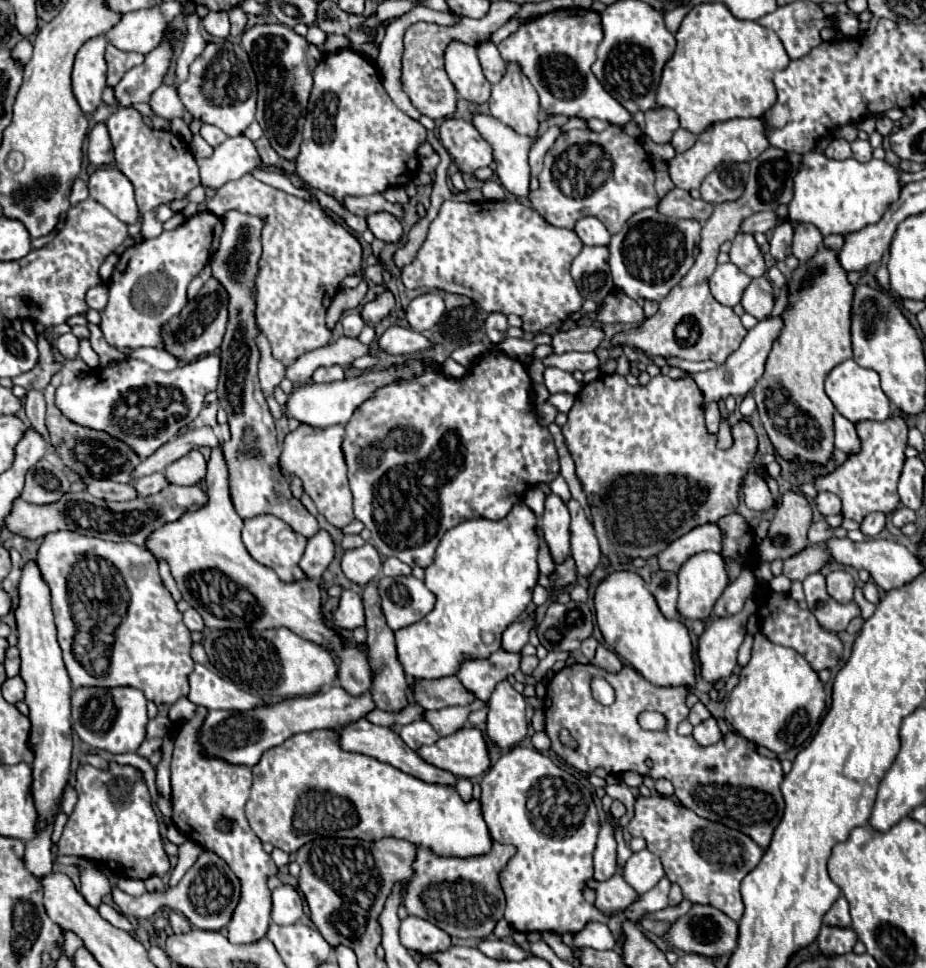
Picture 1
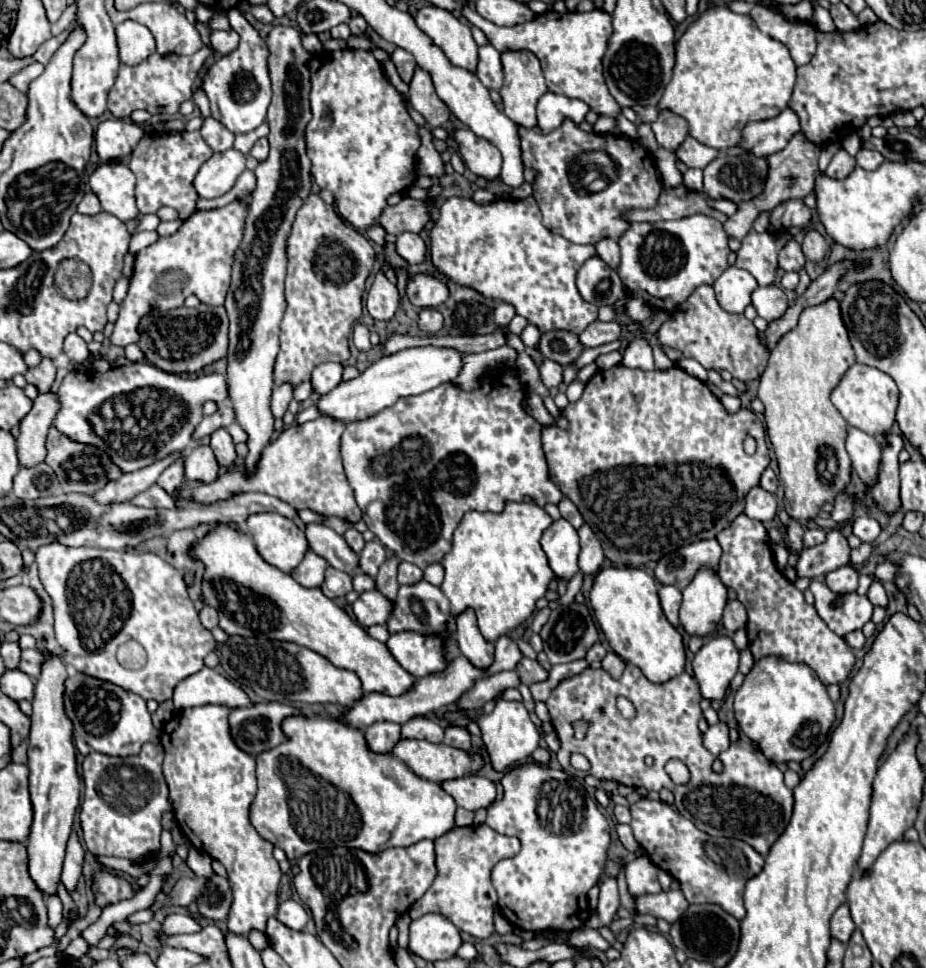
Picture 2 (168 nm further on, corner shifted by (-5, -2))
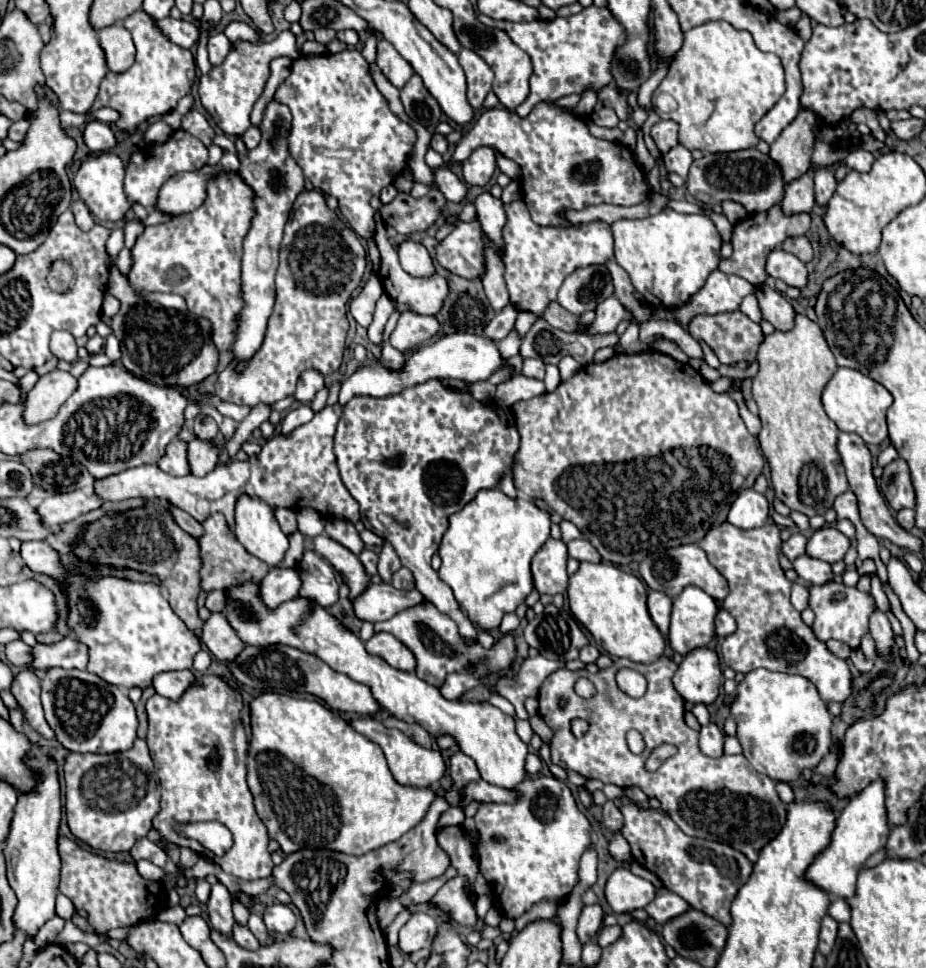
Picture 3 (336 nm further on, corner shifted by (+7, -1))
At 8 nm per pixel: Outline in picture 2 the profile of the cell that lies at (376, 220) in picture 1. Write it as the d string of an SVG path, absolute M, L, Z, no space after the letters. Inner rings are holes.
M402 233L402 235L398 235L396 251L398 251L410 265L422 263L422 261L426 259L426 255L428 255L426 243L424 243L422 237L416 235L416 233Z

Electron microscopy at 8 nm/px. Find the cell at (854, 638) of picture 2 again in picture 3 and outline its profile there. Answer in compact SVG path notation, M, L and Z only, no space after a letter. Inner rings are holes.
M828 640L828 642L826 642L826 646L828 646L828 650L830 650L832 654L836 654L838 658L844 658L844 660L848 660L848 656L850 656L850 648L846 646L846 642Z

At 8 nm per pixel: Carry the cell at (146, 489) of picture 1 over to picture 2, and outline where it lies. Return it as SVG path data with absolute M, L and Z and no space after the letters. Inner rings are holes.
M180 457L170 467L166 467L166 471L158 477L158 485L170 493L174 491L174 487L180 487L184 479L186 479L184 477L184 457Z

